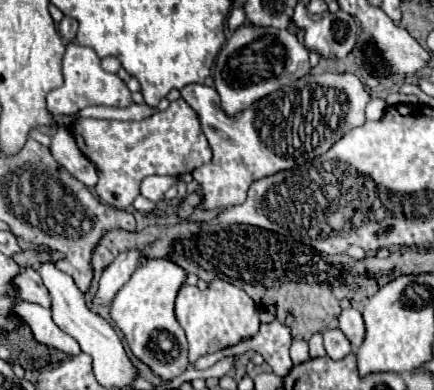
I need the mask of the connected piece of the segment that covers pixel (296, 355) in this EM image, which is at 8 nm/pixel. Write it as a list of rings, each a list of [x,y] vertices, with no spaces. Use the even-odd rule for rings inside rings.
[[[294,340],[292,342],[292,348],[290,348],[290,358],[294,364],[300,364],[300,362],[306,362],[310,356],[308,356],[308,342],[304,340]]]

